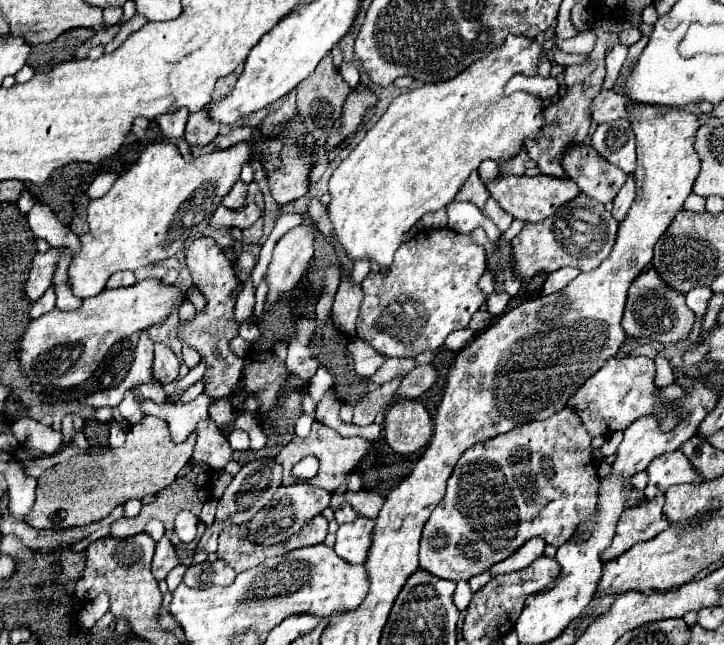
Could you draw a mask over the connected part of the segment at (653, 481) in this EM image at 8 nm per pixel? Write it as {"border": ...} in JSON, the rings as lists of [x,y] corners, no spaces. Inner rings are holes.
{"border":[[[681,450],[667,452],[665,456],[653,460],[653,464],[649,464],[647,468],[647,474],[649,474],[649,484],[645,488],[645,496],[649,500],[653,500],[661,492],[667,492],[669,486],[697,484],[705,480]]]}

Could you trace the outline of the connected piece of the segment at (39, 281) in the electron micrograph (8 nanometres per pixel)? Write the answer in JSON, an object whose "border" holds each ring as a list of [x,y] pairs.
{"border":[[[51,248],[43,256],[33,258],[31,270],[29,270],[29,276],[27,276],[27,282],[25,282],[25,288],[23,288],[25,296],[31,302],[39,300],[45,294],[45,290],[51,286],[53,272],[55,272],[55,266],[57,266],[57,260],[59,260],[59,250],[61,248]]]}

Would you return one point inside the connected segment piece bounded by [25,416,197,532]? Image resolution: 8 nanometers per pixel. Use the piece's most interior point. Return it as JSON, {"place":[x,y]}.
{"place":[84,489]}

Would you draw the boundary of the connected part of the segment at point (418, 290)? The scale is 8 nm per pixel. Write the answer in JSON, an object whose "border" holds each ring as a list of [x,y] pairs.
{"border":[[[449,228],[419,230],[407,244],[395,252],[395,260],[387,272],[369,272],[363,280],[363,304],[357,318],[357,336],[369,342],[377,352],[397,358],[415,358],[425,350],[437,350],[453,330],[467,328],[473,314],[485,302],[477,288],[485,272],[485,250],[471,242],[469,234],[459,234]]]}

